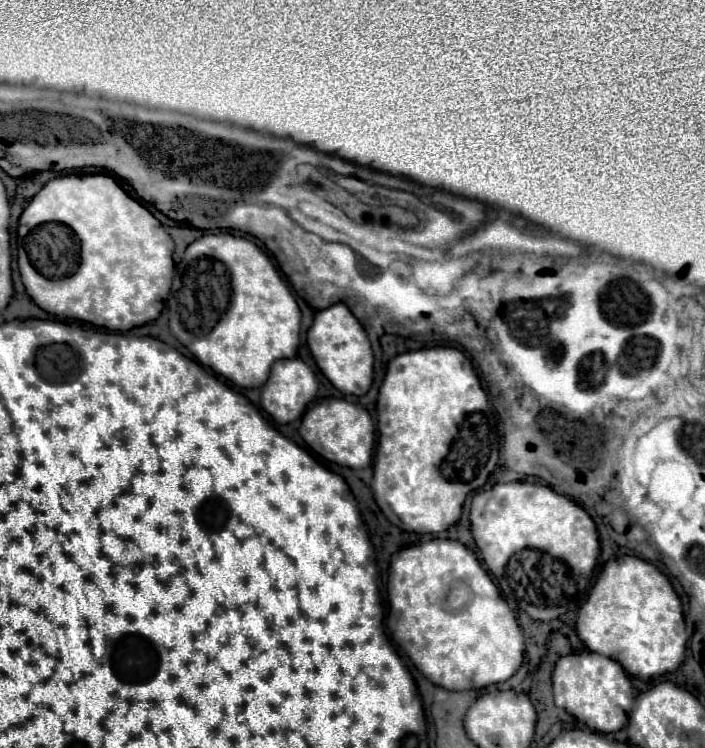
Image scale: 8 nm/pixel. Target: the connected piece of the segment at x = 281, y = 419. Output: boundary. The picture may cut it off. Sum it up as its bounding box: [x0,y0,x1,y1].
[260,360,318,424]

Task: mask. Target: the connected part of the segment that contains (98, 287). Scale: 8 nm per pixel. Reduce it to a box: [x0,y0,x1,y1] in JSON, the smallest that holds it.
[18,173,175,332]

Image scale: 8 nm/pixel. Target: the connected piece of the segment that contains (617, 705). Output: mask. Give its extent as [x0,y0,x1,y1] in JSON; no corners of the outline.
[552,652,635,732]

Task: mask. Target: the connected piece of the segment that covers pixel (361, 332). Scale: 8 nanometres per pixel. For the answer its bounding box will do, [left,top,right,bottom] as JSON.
[306,302,374,396]

